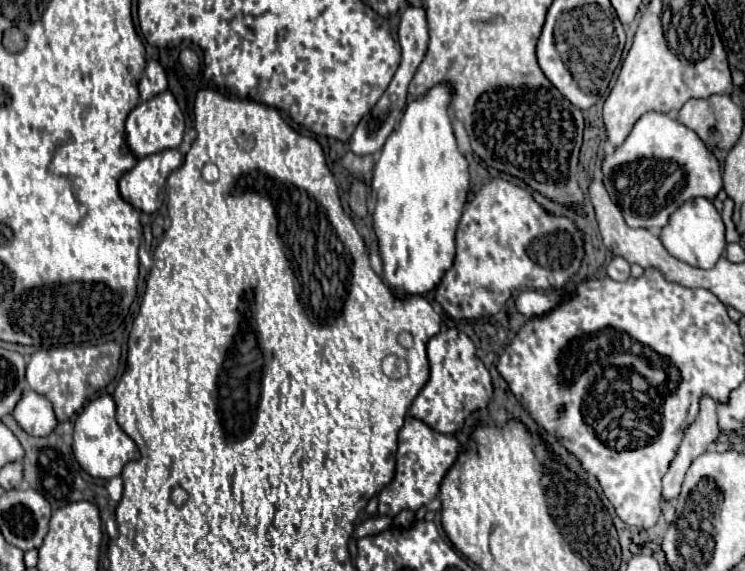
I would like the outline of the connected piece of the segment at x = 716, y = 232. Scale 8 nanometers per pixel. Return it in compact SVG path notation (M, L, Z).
M700 196L696 200L688 200L688 204L682 204L672 214L672 220L668 220L668 224L662 228L660 242L674 258L696 268L712 268L722 256L726 246L722 216L708 198Z

